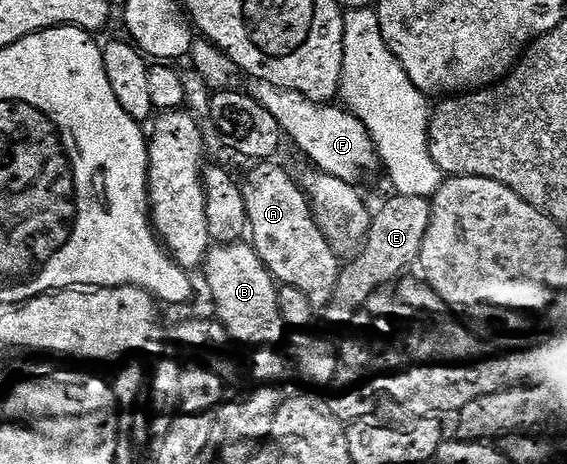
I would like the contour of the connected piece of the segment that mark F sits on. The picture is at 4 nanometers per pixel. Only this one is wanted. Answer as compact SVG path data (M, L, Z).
M262 80L252 85L251 94L279 122L282 133L289 136L305 151L306 156L319 172L326 172L340 180L357 182L357 179L372 166L377 164L379 155L377 147L369 136L368 129L358 116L344 107L334 106L329 102L309 100L303 94L286 88L276 88Z

